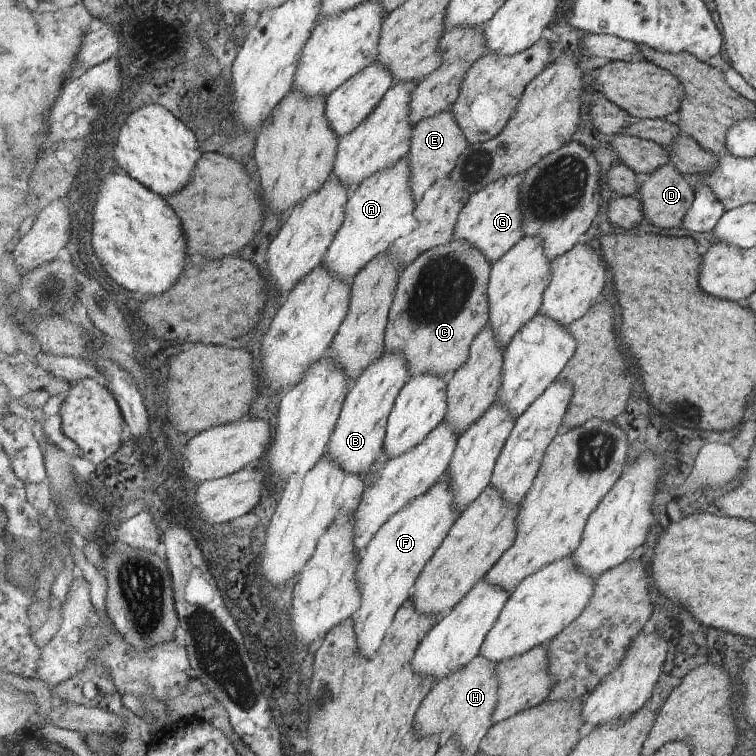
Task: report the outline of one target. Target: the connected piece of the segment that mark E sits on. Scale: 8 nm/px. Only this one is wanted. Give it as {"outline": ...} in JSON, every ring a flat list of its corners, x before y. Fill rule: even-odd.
{"outline":[[451,109,422,120,416,125,414,143,407,156,411,160,411,190,415,194,415,202,420,203,435,183,445,176,450,176,451,172,455,170,459,158,470,145,466,133,455,120,455,114]]}

